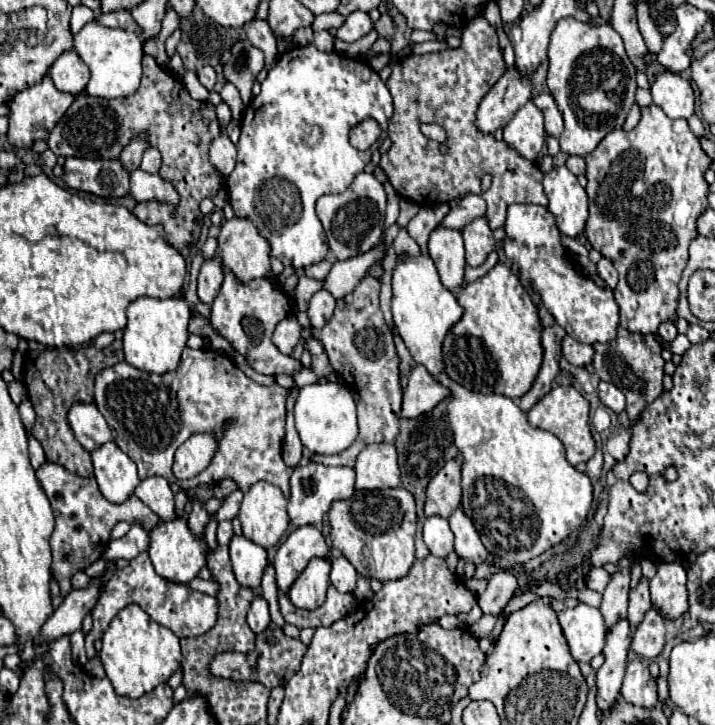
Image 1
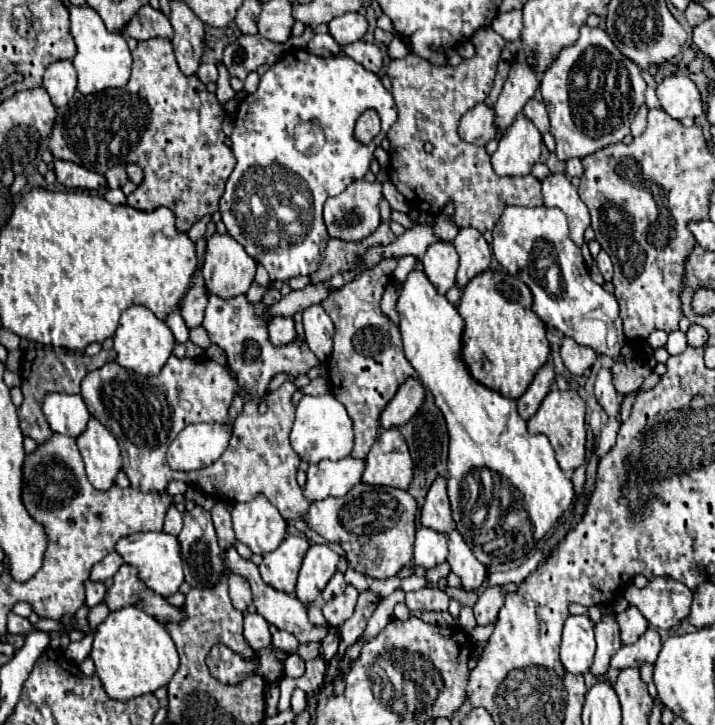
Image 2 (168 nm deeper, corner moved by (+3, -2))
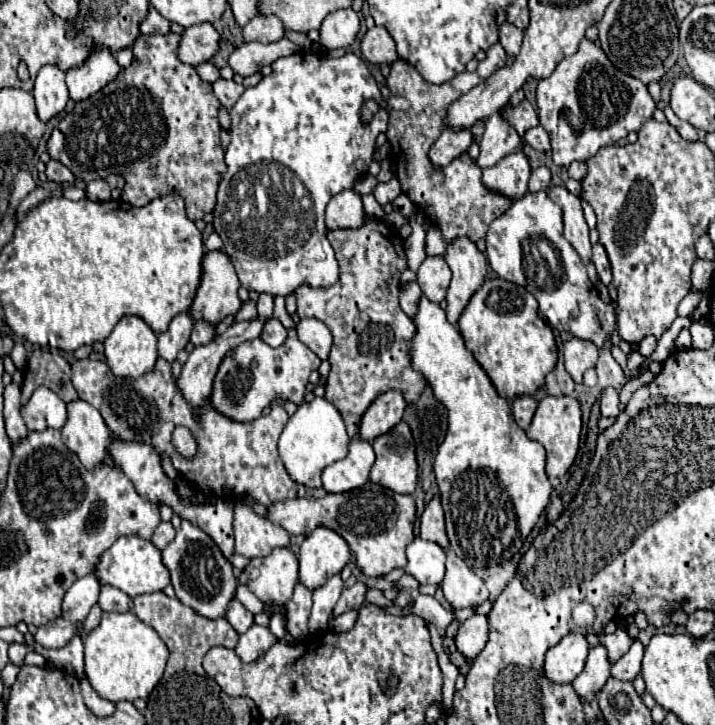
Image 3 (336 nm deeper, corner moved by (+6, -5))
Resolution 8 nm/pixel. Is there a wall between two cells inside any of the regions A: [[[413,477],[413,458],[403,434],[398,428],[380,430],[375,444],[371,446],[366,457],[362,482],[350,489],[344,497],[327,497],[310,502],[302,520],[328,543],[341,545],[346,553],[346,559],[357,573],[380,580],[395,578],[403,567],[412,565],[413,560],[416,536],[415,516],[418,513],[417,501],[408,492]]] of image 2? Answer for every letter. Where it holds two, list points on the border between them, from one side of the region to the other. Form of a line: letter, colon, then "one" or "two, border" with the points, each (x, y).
A: two, border (361, 482), (393, 486), (407, 490)

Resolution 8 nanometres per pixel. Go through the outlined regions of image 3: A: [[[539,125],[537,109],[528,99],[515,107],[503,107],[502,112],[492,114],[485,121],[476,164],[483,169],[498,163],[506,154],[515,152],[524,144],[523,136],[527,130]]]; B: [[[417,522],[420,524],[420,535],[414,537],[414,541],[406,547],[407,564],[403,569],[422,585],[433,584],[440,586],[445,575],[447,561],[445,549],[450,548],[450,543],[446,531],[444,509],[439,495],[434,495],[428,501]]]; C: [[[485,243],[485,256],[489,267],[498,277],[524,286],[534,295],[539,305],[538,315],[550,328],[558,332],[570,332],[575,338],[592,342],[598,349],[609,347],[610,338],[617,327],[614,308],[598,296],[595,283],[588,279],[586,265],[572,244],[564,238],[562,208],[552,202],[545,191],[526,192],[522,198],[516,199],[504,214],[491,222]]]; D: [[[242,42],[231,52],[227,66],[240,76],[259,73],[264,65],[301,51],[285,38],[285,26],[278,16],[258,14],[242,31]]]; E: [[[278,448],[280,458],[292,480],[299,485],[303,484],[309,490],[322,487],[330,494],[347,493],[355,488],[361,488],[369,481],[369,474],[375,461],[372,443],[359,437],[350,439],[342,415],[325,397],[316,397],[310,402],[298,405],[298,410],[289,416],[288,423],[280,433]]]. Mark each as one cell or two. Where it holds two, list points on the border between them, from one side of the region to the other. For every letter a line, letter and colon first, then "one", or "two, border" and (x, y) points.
A: two, border (502, 112), (509, 124), (522, 137)
B: two, border (418, 537), (435, 541), (444, 549)
C: one
D: two, border (284, 37), (270, 43), (261, 43), (257, 40), (242, 41)
E: two, border (351, 439), (346, 454), (326, 465), (321, 470), (321, 486)

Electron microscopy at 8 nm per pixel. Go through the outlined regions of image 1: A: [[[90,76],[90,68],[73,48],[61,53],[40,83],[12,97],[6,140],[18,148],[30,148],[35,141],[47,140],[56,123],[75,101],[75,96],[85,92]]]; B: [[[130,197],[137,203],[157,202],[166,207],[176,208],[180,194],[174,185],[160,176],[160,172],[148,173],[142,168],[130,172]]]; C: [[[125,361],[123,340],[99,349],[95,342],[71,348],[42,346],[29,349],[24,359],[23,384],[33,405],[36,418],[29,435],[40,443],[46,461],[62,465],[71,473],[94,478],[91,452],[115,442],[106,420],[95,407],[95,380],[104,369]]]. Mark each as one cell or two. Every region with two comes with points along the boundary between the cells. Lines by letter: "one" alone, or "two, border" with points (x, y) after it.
A: two, border (48, 73), (51, 81), (59, 90), (75, 95)
B: one
C: two, border (94, 404), (74, 404), (66, 416), (73, 435), (90, 452)

